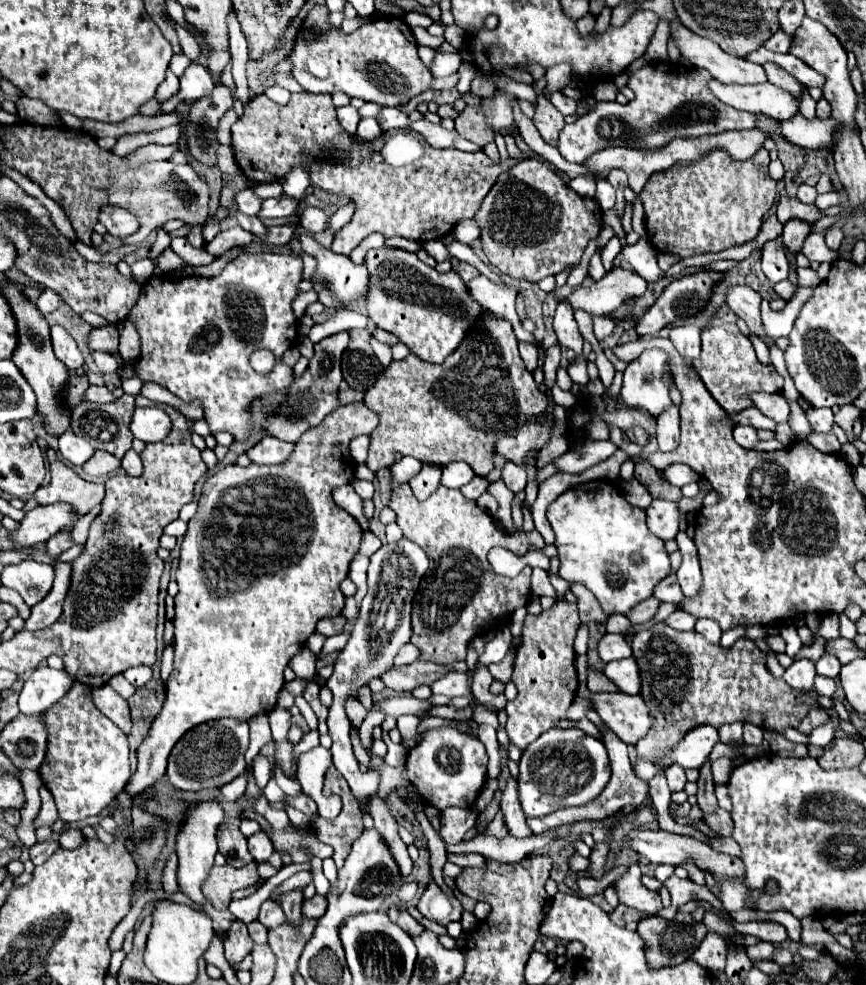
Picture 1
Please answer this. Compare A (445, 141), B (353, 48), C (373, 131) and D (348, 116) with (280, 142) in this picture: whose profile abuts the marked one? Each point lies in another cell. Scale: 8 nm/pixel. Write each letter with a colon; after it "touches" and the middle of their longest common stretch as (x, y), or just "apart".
A: touches (440, 148)
B: touches (318, 93)
C: touches (365, 139)
D: touches (341, 125)

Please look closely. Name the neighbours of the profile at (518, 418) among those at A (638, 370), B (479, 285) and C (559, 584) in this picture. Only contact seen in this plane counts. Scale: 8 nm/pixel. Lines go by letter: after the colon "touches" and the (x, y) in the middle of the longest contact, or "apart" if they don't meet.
A: apart
B: touches (506, 320)
C: apart

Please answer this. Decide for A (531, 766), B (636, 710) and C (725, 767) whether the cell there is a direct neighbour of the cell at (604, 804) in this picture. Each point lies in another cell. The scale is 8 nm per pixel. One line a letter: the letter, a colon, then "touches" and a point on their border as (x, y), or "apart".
A: touches (598, 794)
B: touches (617, 736)
C: apart

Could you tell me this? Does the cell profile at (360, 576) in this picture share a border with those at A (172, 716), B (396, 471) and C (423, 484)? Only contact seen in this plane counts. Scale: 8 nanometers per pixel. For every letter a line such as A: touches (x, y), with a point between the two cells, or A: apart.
A: touches (350, 562)
B: apart
C: apart

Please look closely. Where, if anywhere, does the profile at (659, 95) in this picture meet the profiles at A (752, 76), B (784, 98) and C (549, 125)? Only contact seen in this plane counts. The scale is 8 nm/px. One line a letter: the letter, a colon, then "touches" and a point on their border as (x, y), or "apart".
A: touches (704, 69)
B: touches (725, 103)
C: touches (558, 135)

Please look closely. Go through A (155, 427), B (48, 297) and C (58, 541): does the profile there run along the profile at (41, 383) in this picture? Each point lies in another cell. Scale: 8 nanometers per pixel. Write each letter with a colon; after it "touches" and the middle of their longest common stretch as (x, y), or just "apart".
A: apart
B: touches (40, 310)
C: apart

